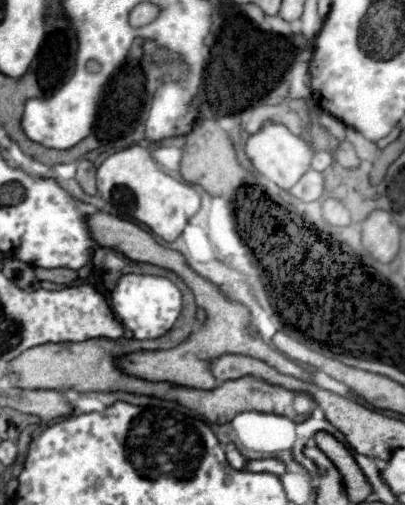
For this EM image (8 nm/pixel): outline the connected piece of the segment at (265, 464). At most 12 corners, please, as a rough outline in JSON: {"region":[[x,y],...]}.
{"region":[[278,459],[250,461],[248,471],[266,471],[282,477],[286,465]]}

